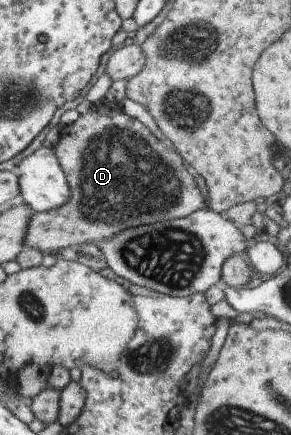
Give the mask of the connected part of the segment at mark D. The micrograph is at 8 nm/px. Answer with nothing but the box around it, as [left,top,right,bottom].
[23,101,203,254]

